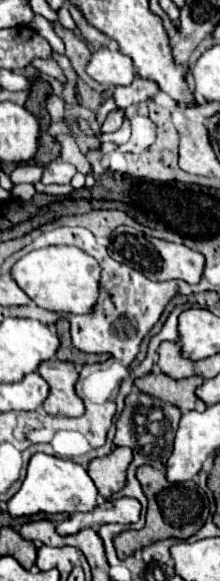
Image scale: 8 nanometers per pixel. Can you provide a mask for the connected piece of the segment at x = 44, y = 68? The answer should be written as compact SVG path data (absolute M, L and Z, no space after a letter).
M33 58L31 62L41 74L47 74L47 76L53 76L57 80L63 80L63 72L61 68L57 66L57 62L53 58Z

